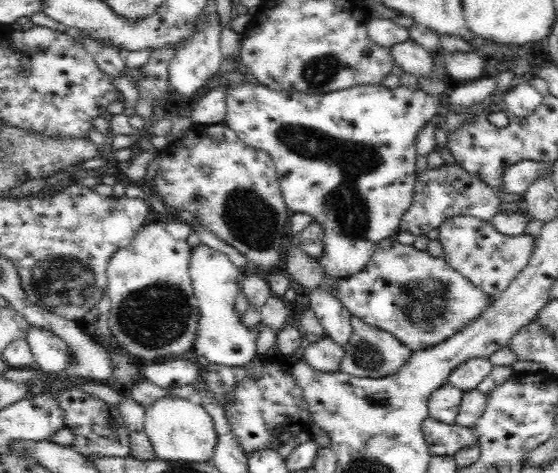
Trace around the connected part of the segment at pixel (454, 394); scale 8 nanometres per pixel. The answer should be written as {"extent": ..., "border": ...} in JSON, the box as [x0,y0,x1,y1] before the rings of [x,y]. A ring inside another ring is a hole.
{"extent":[428,380,464,424],"border":[[[447,380],[443,386],[431,393],[428,400],[428,416],[445,424],[455,424],[464,393],[463,389],[453,386]]]}

